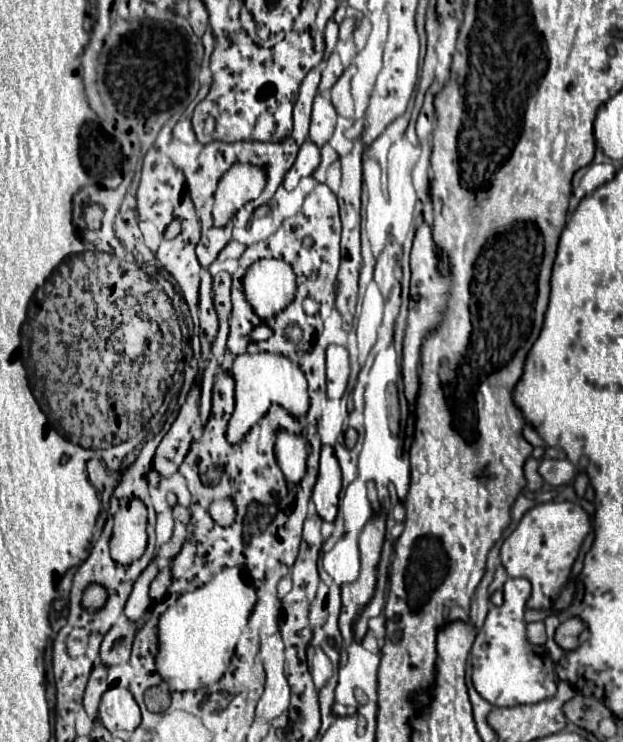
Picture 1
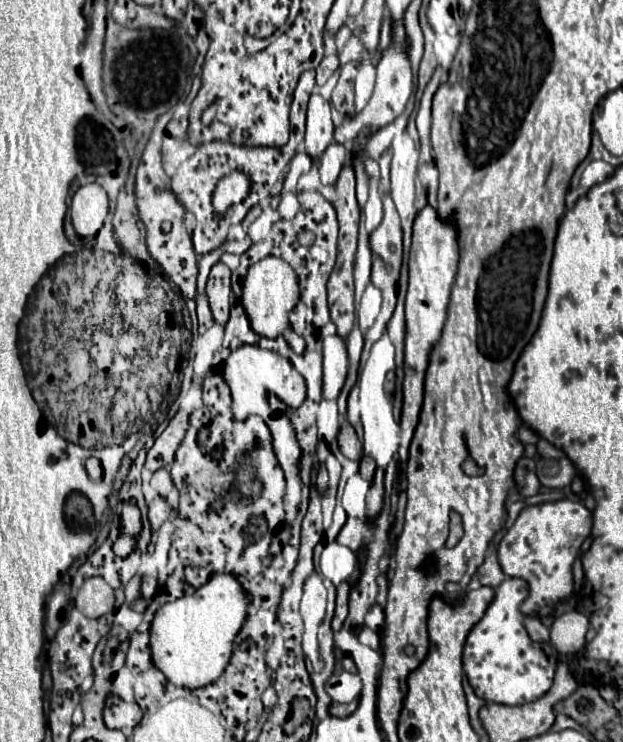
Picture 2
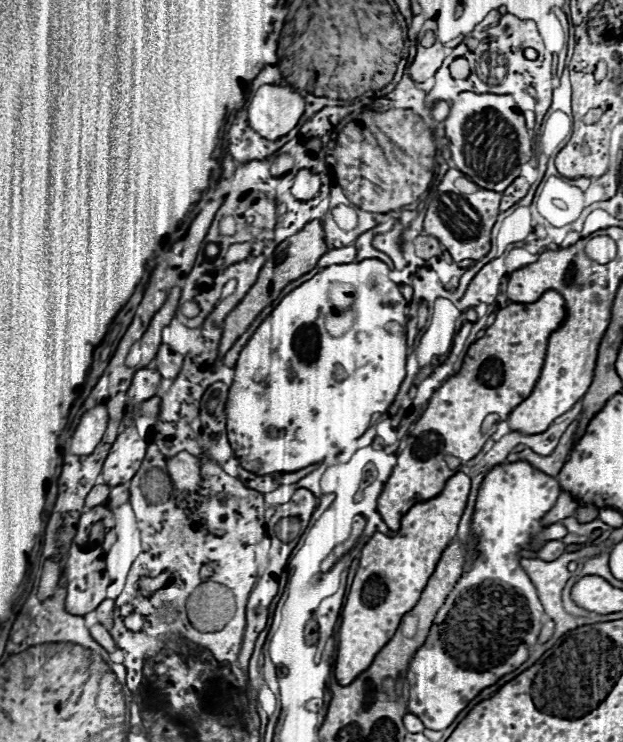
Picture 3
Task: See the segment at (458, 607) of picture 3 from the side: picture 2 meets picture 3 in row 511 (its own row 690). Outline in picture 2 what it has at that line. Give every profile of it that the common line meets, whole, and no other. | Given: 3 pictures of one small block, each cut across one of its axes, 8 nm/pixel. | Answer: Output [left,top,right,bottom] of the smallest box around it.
[464,578,556,706]

